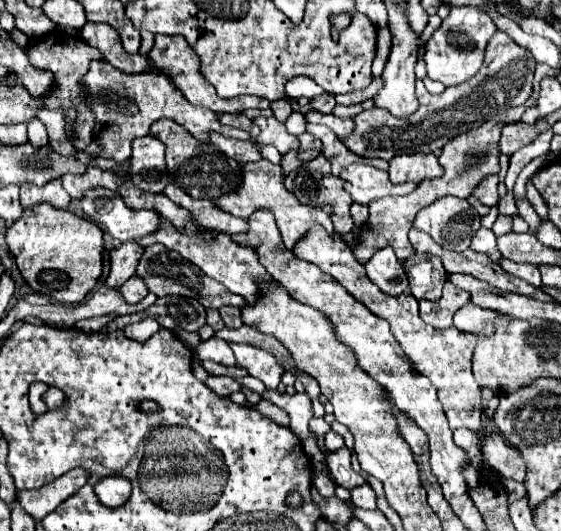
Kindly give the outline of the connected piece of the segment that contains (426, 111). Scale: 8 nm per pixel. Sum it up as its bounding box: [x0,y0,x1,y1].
[347,31,537,161]

